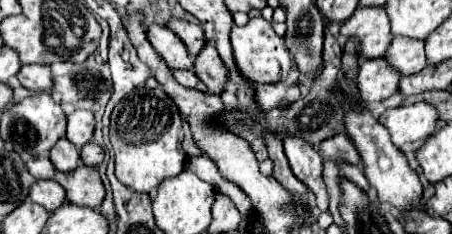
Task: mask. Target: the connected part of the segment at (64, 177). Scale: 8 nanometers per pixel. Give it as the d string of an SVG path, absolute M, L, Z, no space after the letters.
M79 164L71 172L55 172L53 180L65 188L67 202L71 204L97 208L105 198L105 186L99 178L99 172L91 166Z

